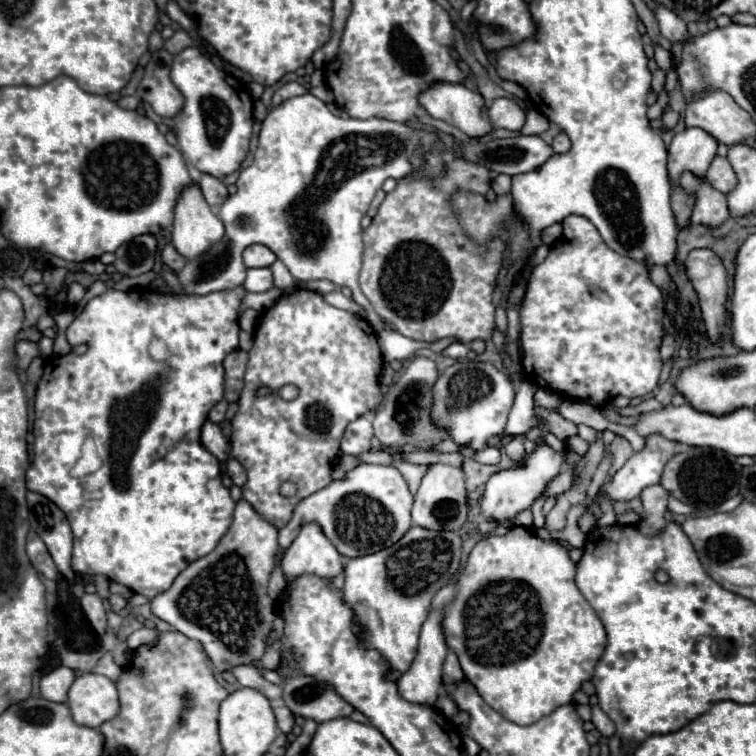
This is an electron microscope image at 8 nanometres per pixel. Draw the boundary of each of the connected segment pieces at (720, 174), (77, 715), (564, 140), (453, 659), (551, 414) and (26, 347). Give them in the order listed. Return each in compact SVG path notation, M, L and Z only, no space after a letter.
M716 156L706 172L712 172L712 186L716 190L730 190L736 184L734 170L730 168L730 162L722 156Z
M82 674L68 690L68 706L78 724L98 728L120 712L118 688L102 674Z
M560 132L560 134L554 138L552 150L554 150L554 154L564 154L564 152L570 150L570 140L568 140L568 136L566 136L564 132Z
M450 652L446 656L446 662L444 662L444 680L454 682L454 680L462 680L462 678L464 678L464 672L458 664L458 656L454 652Z
M546 410L546 428L556 434L560 440L566 440L570 436L576 434L576 424L564 420L560 414L556 414L554 410Z
M18 342L16 344L16 370L26 372L34 356L38 356L38 344L36 342Z

